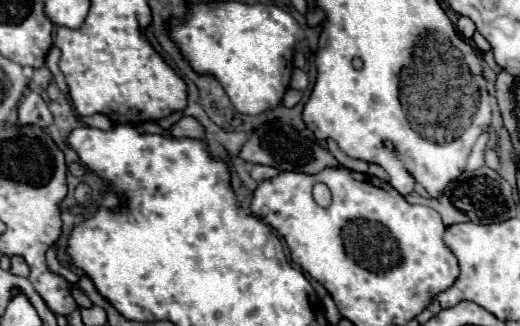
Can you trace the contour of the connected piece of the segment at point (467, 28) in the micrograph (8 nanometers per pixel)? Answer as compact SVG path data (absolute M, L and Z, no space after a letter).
M460 16L460 20L458 20L458 32L464 36L464 40L472 40L472 36L476 32L476 26L474 26L474 22L470 18Z

